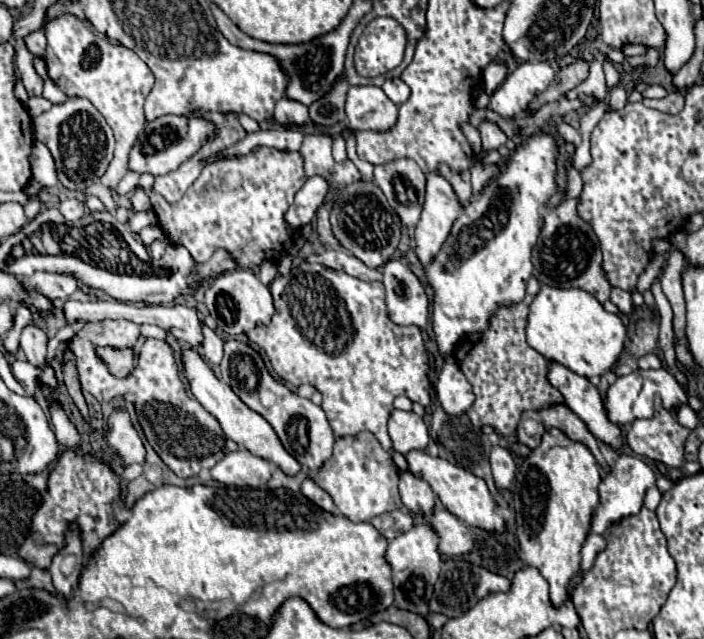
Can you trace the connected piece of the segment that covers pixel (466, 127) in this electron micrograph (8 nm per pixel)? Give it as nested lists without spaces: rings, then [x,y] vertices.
[[[462,123],[462,125],[460,125],[460,129],[462,129],[462,133],[466,135],[468,143],[472,145],[474,153],[478,153],[478,151],[480,151],[480,131],[478,131],[476,127],[472,127],[470,123]]]

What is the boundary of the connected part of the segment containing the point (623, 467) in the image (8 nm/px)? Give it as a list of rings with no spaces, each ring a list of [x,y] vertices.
[[[620,455],[620,457],[618,457],[618,461],[616,461],[616,465],[612,467],[610,475],[606,475],[606,477],[602,479],[600,487],[598,487],[598,491],[600,491],[600,505],[596,507],[596,513],[594,513],[594,519],[592,519],[590,535],[588,535],[584,547],[582,547],[582,571],[580,571],[580,575],[574,577],[570,591],[574,589],[576,583],[582,581],[584,573],[594,565],[596,555],[606,547],[606,539],[604,539],[602,533],[604,533],[614,521],[638,513],[640,507],[642,507],[644,493],[646,493],[646,489],[652,487],[652,485],[656,485],[656,475],[654,475],[654,469],[652,469],[650,465],[646,465],[642,459],[632,457],[632,455]]]

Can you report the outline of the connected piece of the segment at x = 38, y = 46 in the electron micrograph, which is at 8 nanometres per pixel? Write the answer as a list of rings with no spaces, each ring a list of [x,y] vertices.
[[[38,29],[38,31],[30,33],[30,35],[26,37],[26,45],[28,45],[28,49],[30,49],[30,53],[32,53],[32,55],[36,55],[36,57],[42,57],[42,55],[44,55],[44,51],[42,51],[42,45],[46,45],[44,29]]]

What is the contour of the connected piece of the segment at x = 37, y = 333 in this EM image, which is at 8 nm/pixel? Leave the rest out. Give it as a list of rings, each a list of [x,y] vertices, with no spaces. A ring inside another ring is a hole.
[[[34,323],[26,325],[22,329],[22,337],[20,337],[20,347],[24,349],[28,363],[32,365],[44,365],[44,357],[46,357],[46,333],[36,327]]]

